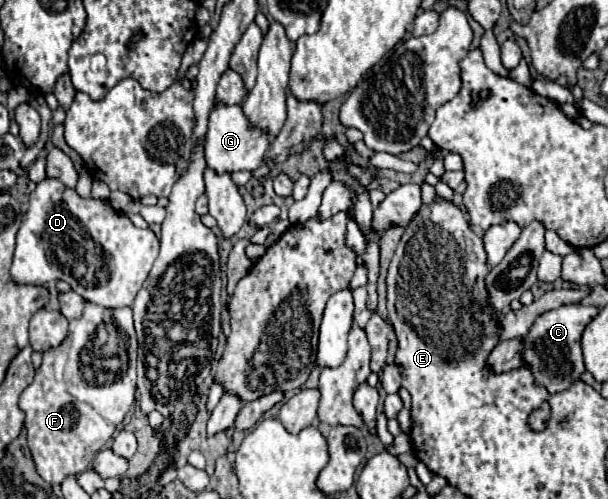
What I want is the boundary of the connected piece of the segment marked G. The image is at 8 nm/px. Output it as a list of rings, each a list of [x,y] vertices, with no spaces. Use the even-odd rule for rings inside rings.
[[[215,104],[209,116],[209,130],[205,134],[205,160],[217,174],[231,174],[239,170],[257,170],[267,150],[267,138],[261,130],[251,130],[241,106],[219,106]]]

